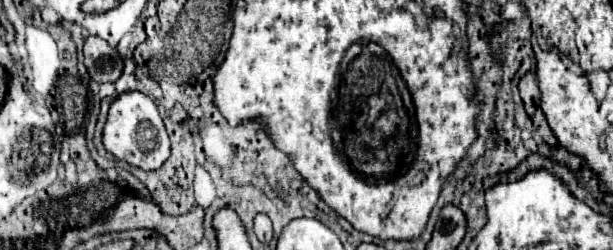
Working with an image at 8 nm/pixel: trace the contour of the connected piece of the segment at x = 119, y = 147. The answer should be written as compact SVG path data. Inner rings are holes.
M124 92L120 94L108 112L108 122L104 126L104 146L118 160L124 160L132 166L142 168L144 172L158 170L170 154L168 136L158 108L150 98L140 92Z

